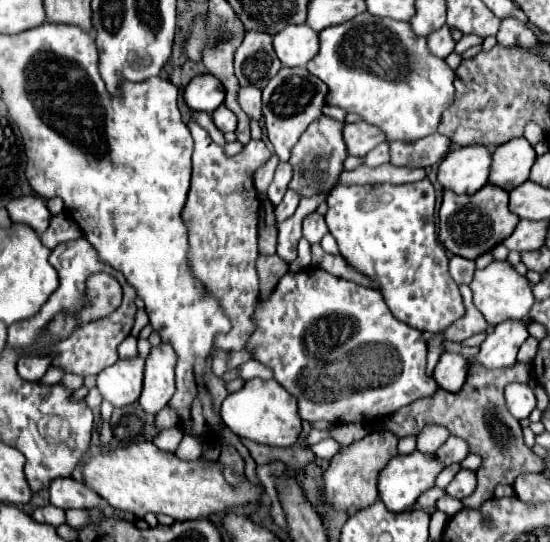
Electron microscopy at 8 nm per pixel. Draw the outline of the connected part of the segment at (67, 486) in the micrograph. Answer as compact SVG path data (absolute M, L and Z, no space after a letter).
M70 477L52 481L50 485L50 503L60 509L92 509L100 507L102 499L90 487Z

